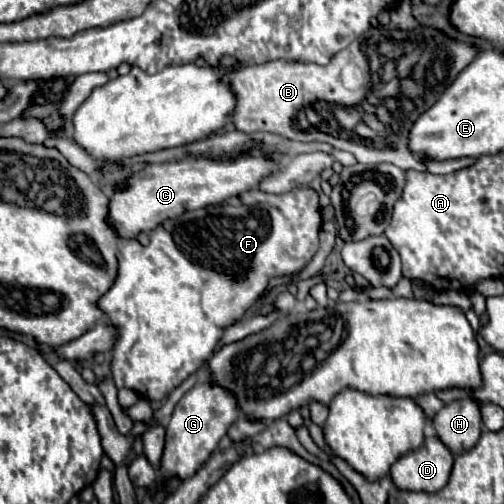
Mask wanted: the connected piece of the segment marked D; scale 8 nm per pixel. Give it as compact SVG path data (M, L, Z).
M426 436L418 450L402 456L390 470L400 490L438 492L450 480L454 454L438 436Z

